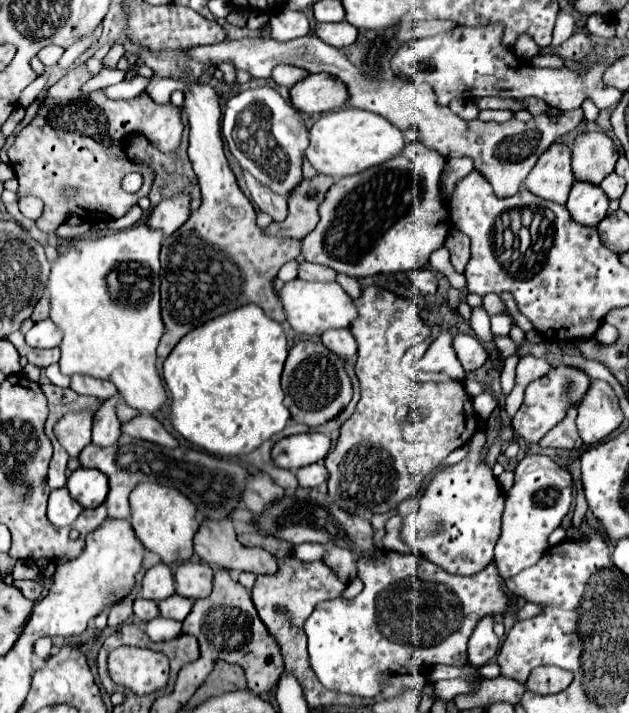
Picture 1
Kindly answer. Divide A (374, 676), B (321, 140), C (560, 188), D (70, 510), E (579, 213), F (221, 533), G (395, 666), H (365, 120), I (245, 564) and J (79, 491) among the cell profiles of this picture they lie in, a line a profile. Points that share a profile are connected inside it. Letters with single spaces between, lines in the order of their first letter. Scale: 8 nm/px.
A G
B H
C
D
E
F I
J

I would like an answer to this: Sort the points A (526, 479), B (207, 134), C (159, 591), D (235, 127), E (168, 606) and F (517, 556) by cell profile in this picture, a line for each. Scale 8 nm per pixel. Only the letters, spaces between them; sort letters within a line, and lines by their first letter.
A F
B
C
D
E

